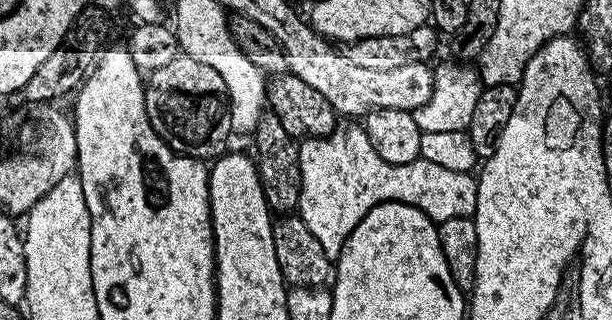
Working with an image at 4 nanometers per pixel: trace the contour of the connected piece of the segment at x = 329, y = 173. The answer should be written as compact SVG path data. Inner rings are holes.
M337 126L329 136L310 136L302 139L299 144L301 153L301 202L299 205L299 215L303 222L307 222L307 230L311 230L311 234L315 234L315 238L319 238L319 242L325 247L325 253L331 258L341 255L341 245L344 240L349 237L349 232L355 230L355 226L359 222L363 222L365 213L368 209L379 206L383 202L403 202L407 206L415 206L419 210L423 210L423 214L427 214L427 218L431 218L437 224L447 222L447 218L463 218L464 216L472 216L475 206L477 205L477 176L473 172L460 172L459 170L447 170L443 166L437 165L436 162L427 162L423 159L416 159L407 165L392 165L391 162L381 160L379 154L373 151L372 144L365 136L364 127L343 128Z

